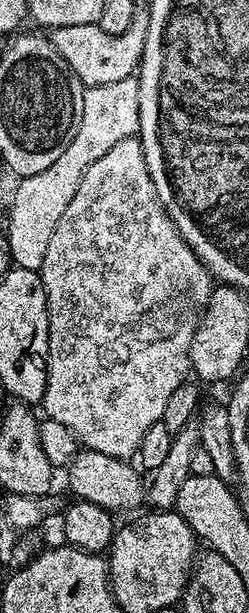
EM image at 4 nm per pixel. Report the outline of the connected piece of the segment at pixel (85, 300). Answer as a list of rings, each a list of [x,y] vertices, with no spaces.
[[[139,137],[127,138],[106,156],[94,160],[84,169],[82,184],[78,184],[78,192],[74,192],[74,200],[66,204],[66,212],[62,212],[62,220],[58,220],[58,228],[54,228],[54,236],[50,236],[50,248],[46,248],[46,260],[42,264],[40,278],[44,281],[48,297],[48,319],[50,320],[50,344],[48,345],[48,379],[42,409],[47,417],[59,424],[64,424],[76,438],[81,447],[98,452],[106,452],[106,456],[131,459],[139,451],[142,436],[150,429],[150,424],[161,421],[166,412],[166,400],[174,393],[178,384],[189,381],[192,370],[192,357],[189,356],[192,342],[190,334],[194,334],[194,320],[200,320],[204,310],[202,304],[208,304],[214,289],[214,279],[202,260],[196,258],[195,252],[182,240],[176,225],[158,200],[154,180],[150,178],[150,168],[146,168],[144,152],[140,147]]]

